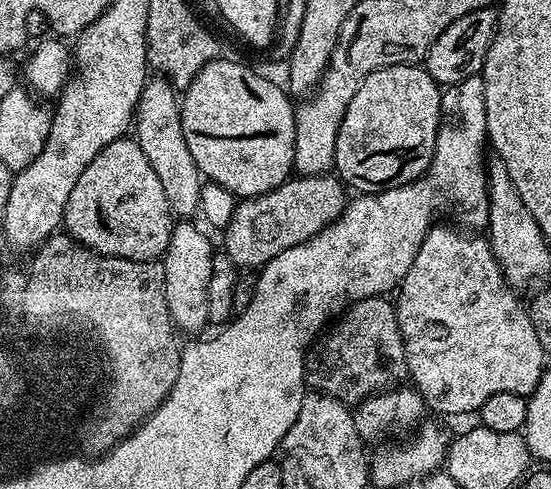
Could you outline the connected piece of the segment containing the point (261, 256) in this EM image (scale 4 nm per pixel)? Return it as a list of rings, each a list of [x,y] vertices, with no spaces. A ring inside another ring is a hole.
[[[328,173],[290,177],[271,192],[240,200],[223,229],[224,254],[238,268],[260,268],[285,253],[285,249],[293,249],[321,233],[342,213],[349,199],[346,193],[344,184]]]

